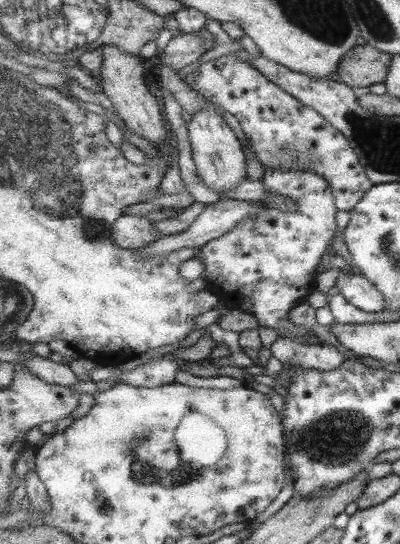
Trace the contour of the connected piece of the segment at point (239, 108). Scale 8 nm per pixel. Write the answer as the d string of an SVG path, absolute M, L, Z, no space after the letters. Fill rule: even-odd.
M234 54L222 55L201 64L185 78L186 84L206 99L230 112L239 122L254 154L265 167L284 170L306 170L323 175L333 188L337 206L342 212L350 213L365 197L375 183L368 178L367 169L348 142L346 135L336 129L323 114L300 102L295 95L288 94L283 87L266 78L251 62L237 58Z

